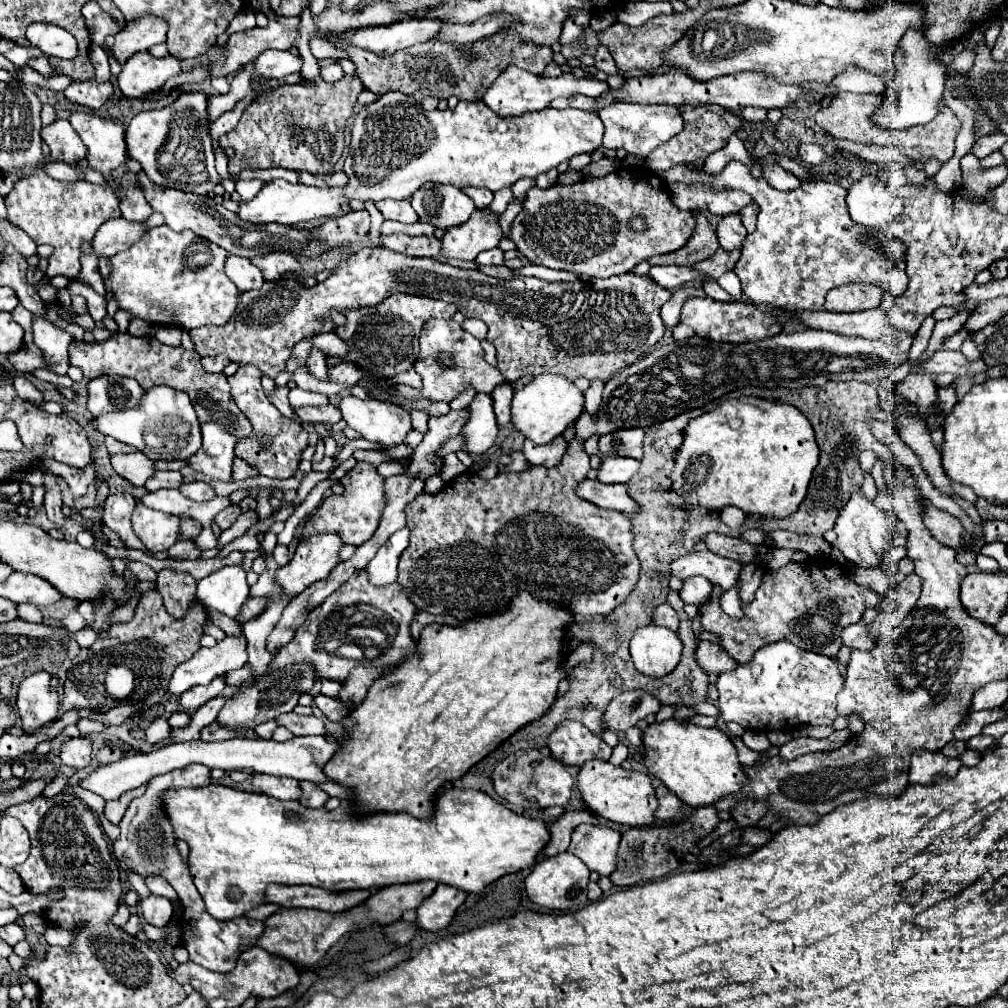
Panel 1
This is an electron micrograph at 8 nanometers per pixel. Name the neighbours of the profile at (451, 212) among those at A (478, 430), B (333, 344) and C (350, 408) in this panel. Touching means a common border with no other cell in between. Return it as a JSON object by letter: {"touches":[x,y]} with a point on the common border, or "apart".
{"A":"apart","B":"apart","C":"apart"}

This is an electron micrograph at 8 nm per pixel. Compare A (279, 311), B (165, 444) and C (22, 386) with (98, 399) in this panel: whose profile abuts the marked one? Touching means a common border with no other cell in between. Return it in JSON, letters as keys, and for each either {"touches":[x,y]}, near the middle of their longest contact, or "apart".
{"A":"apart","B":{"touches":[123,409]},"C":"apart"}

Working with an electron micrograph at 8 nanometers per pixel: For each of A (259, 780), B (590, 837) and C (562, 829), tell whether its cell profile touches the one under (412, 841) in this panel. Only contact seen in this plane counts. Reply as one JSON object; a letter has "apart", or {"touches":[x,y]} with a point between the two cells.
{"A":{"touches":[274,796]},"B":"apart","C":{"touches":[550,836]}}

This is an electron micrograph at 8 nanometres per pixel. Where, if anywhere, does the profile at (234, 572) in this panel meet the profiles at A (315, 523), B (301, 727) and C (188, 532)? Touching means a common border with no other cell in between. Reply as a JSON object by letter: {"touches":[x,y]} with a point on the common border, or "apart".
{"A":"apart","B":"apart","C":"apart"}

